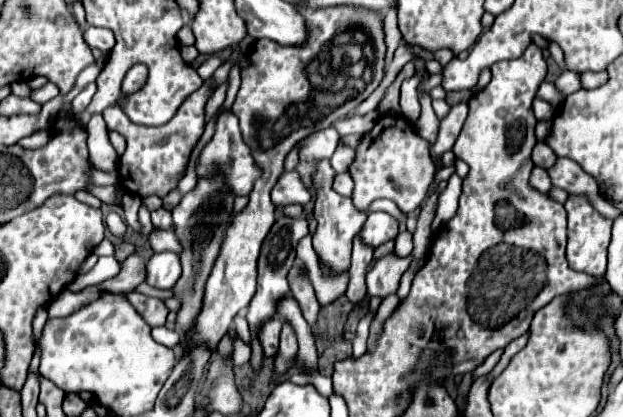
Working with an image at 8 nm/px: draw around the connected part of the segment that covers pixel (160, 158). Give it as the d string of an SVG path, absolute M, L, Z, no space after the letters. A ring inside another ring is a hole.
M213 77L203 81L201 89L197 89L193 95L189 95L183 101L183 105L177 109L173 119L161 127L135 125L133 121L127 119L121 103L115 103L113 107L107 107L103 111L103 119L105 119L107 127L121 133L127 139L127 149L119 159L119 181L129 193L135 193L141 197L157 195L163 199L177 187L177 183L181 181L181 177L185 173L185 165L189 163L191 151L203 135L205 105L215 89L217 89L217 85L215 85Z

